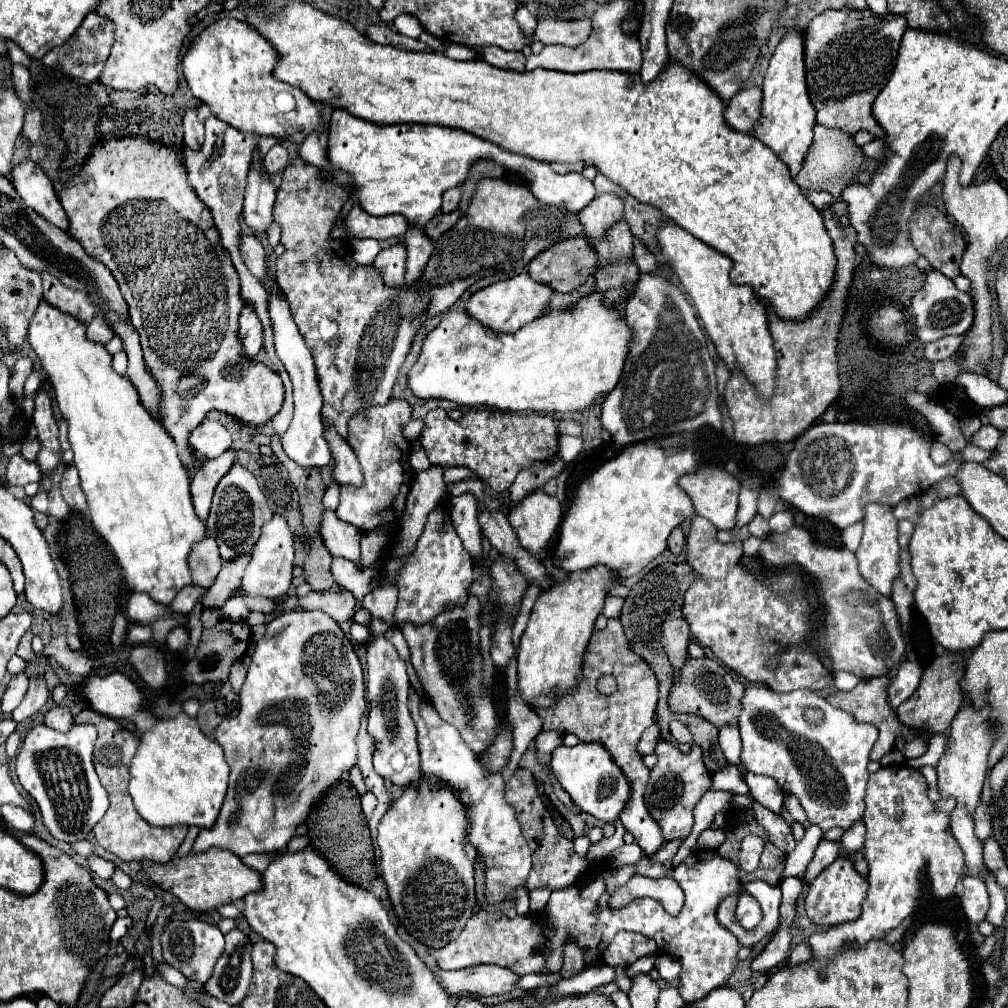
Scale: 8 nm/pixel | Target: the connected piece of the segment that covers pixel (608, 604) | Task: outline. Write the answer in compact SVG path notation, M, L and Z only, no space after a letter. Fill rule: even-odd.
M609 596L603 604L603 616L605 618L615 618L621 614L621 606L623 606L623 600L621 598L615 598L615 596Z

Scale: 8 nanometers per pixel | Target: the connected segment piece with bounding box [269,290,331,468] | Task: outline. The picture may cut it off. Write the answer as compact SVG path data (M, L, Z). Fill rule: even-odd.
M275 290L269 292L269 314L271 314L271 322L273 322L273 330L275 330L275 350L277 356L281 358L283 366L287 368L291 382L293 382L293 398L295 398L295 416L291 426L287 428L287 432L281 436L281 444L283 450L289 458L293 458L297 464L301 466L311 466L311 468L323 468L331 462L331 452L329 446L323 440L323 424L321 424L321 390L319 390L319 380L317 380L317 372L315 372L315 362L313 356L301 336L301 332L297 330L293 316L289 312L289 302L275 296Z

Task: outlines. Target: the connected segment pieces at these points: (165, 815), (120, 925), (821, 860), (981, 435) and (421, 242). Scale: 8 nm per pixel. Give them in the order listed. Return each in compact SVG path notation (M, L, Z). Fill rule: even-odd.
M185 712L173 716L173 718L161 718L155 722L151 730L147 730L141 740L139 748L131 760L129 768L131 780L129 780L129 794L133 798L133 804L137 812L151 824L151 826L199 826L199 828L211 828L217 820L219 808L223 804L225 792L227 792L227 778L229 778L229 764L225 762L223 748L209 740L201 728L197 718L187 716Z
M129 916L117 918L115 924L113 924L113 928L111 928L111 940L117 942L119 938L123 938L129 932L129 928L131 928L131 918Z
M821 840L817 850L815 850L815 856L811 860L811 864L807 866L807 872L805 872L805 882L811 882L815 876L819 876L819 872L823 868L827 868L835 858L841 856L841 842L833 842L833 840Z
M981 426L979 432L975 432L969 440L969 444L981 448L981 450L993 450L997 446L997 440L999 440L1001 432L993 426Z
M407 228L405 248L407 248L405 284L413 284L419 280L423 266L433 252L433 242L429 242L429 236L425 236L425 228Z

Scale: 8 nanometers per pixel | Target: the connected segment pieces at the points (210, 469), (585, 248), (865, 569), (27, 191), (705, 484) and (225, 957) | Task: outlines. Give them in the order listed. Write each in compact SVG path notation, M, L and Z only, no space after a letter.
M227 450L225 454L217 456L213 460L205 460L205 464L201 464L195 470L195 474L191 478L191 498L193 498L193 508L195 508L199 520L207 520L213 490L215 490L217 482L225 476L225 472L231 468L233 462L235 462L235 452Z
M569 236L565 240L559 240L557 244L549 246L547 250L543 250L541 254L535 256L535 260L529 262L529 276L549 288L553 288L555 292L571 292L575 288L579 288L589 274L595 272L599 264L599 256L597 252L591 250L591 246L583 240L583 236Z
M867 504L865 516L863 516L863 538L857 548L857 560L859 560L859 572L869 580L869 584L889 596L891 594L891 582L899 574L899 544L897 544L897 518L893 514L893 508L887 504Z
M27 160L27 162L21 162L19 166L13 166L11 182L17 194L21 196L21 200L29 208L39 212L45 220L59 226L61 230L67 228L67 216L59 204L59 198L53 190L51 180L47 178L47 174L39 164L35 164L33 160Z
M707 464L697 468L691 474L681 476L679 486L691 496L695 514L707 518L711 524L715 524L719 530L731 530L735 526L735 512L737 512L737 494L741 484L735 480L733 474L725 470L725 466L719 464Z
M235 928L225 934L225 952L215 964L211 978L205 982L205 990L227 1004L241 1004L253 982L251 950L253 940L243 930Z

